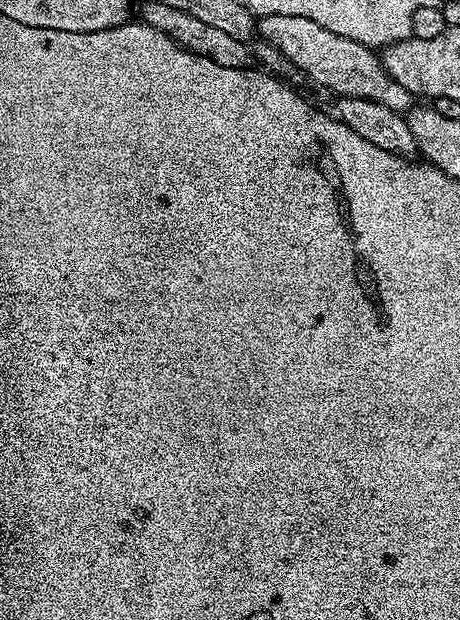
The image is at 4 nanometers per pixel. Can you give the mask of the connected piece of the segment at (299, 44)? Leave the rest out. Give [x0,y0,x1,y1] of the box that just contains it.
[258,18,408,106]

